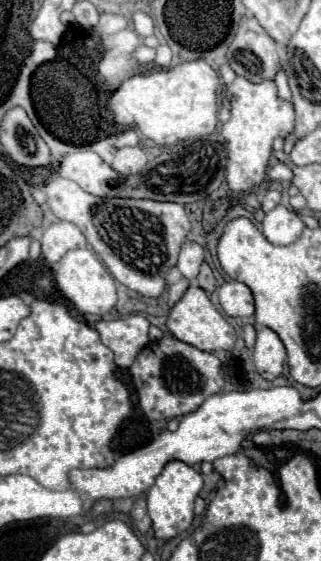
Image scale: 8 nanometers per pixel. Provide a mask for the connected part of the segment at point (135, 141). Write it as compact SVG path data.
M126 130L126 132L120 132L114 136L114 144L120 148L120 146L138 146L140 144L140 138L136 134L136 130Z

